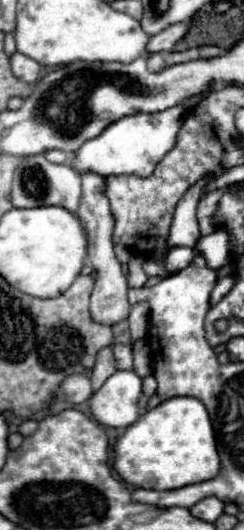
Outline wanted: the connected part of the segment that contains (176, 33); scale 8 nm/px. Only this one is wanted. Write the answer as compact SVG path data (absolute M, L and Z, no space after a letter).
M180 22L174 24L170 28L166 28L164 32L156 34L150 38L150 42L146 44L146 52L148 54L160 54L160 52L170 52L172 46L188 32L188 22Z

